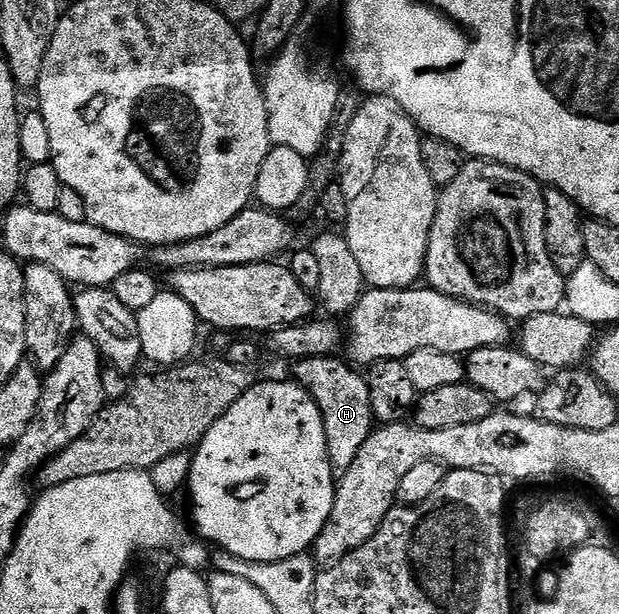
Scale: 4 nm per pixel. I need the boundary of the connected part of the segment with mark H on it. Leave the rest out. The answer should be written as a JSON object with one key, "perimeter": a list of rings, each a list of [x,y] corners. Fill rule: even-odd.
{"perimeter":[[[337,355],[308,356],[293,365],[292,376],[314,399],[322,412],[328,458],[333,465],[335,477],[341,478],[346,468],[352,466],[352,462],[356,462],[356,454],[360,454],[360,446],[368,442],[370,433],[376,427],[376,421],[372,414],[372,402],[368,398],[365,375],[351,367],[345,359],[338,359]]]}

